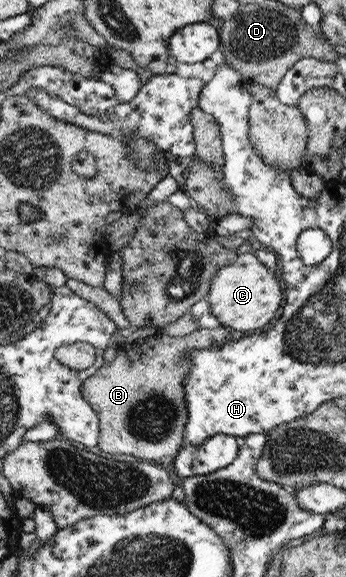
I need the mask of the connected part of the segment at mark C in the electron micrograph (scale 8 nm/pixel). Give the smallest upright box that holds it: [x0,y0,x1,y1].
[208,248,282,333]

